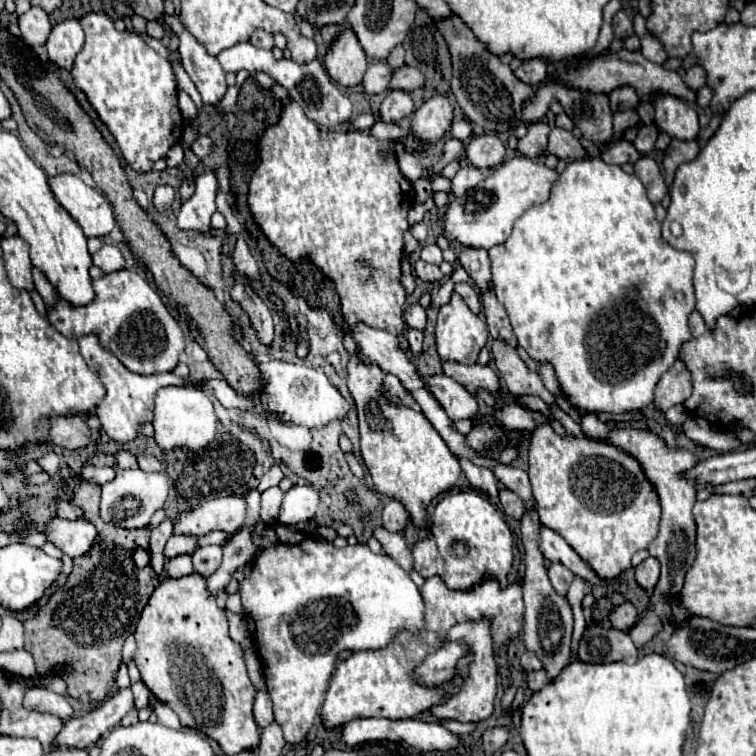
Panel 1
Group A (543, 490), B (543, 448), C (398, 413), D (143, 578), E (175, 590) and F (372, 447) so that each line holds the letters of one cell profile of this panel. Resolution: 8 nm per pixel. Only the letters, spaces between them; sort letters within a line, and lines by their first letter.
A B
C F
D
E

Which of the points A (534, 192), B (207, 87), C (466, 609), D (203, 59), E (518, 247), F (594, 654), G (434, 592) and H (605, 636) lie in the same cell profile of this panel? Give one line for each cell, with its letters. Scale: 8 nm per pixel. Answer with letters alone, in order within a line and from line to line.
A
B D
C G
E
F H

